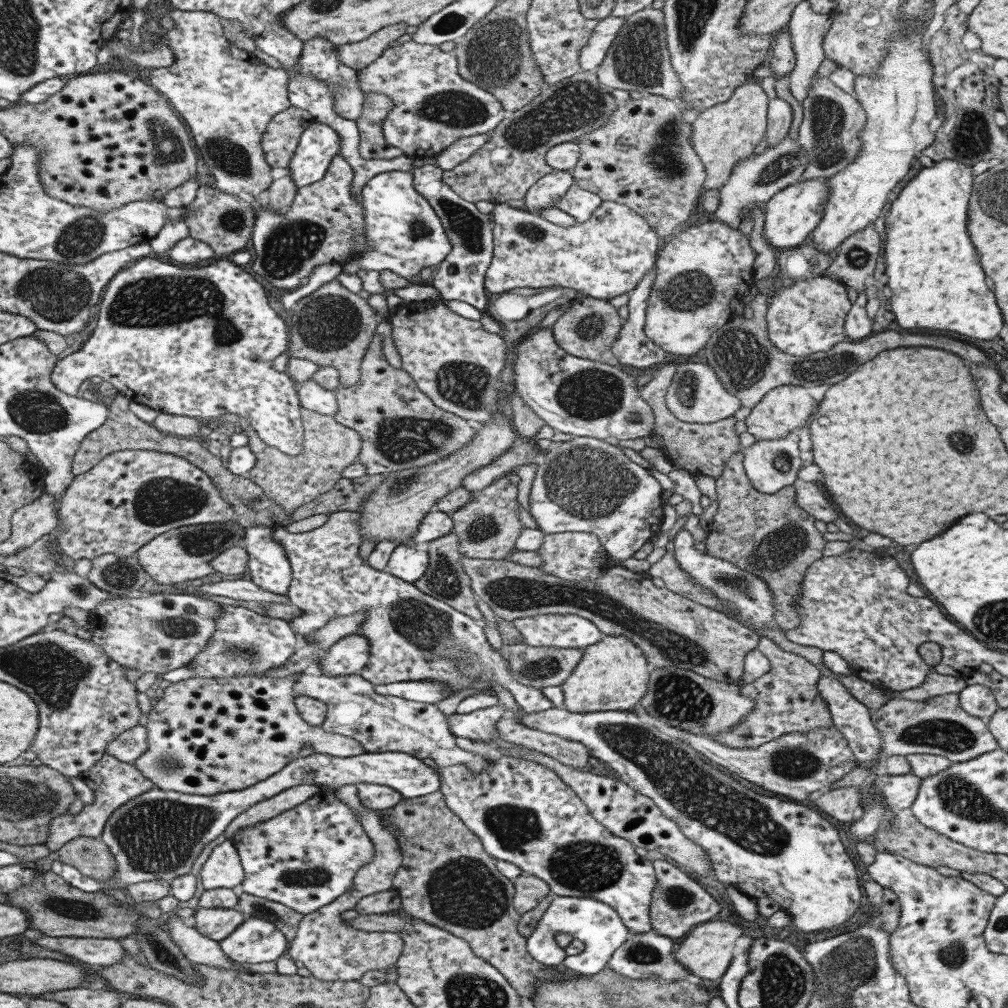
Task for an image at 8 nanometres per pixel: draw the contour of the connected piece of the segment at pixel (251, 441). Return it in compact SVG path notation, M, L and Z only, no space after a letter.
M299 408L302 420L301 450L295 456L285 456L278 448L265 444L245 418L239 416L240 431L247 435L246 447L254 454L254 465L246 477L251 479L263 494L283 508L286 519L281 526L295 520L303 505L327 492L342 476L342 470L356 462L361 439L354 430L335 422L332 416L325 416L305 408Z

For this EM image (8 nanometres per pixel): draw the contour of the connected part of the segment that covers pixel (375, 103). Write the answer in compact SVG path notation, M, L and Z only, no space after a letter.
M362 93L362 107L355 125L358 131L358 154L361 159L371 162L389 161L402 156L399 150L385 143L381 124L392 102L384 94Z

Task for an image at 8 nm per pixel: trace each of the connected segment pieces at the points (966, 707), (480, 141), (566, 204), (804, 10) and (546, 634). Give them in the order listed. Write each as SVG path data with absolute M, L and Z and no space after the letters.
M971 684L958 692L959 706L967 714L985 720L991 716L998 706L991 691L981 684Z
M490 132L461 138L449 144L437 157L433 158L434 164L441 170L451 169L461 164L463 160L469 159L473 152L476 152L483 144L487 143Z
M573 183L565 195L554 203L554 207L573 217L574 222L585 222L600 202L601 200L595 194Z
M800 2L799 8L793 10L788 23L787 31L790 33L790 45L794 52L794 67L788 74L789 92L799 103L805 98L810 79L816 74L819 63L823 60L822 38L829 26L831 19L828 15L818 15L809 8L808 2Z
M538 615L516 619L511 626L521 635L522 643L533 647L554 647L557 649L585 649L604 637L593 623L574 615Z

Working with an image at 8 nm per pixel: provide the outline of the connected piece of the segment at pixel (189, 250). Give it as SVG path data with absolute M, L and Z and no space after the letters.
M187 236L178 240L167 251L167 256L179 266L193 264L193 266L199 267L208 264L211 260L215 260L218 255L213 252L208 244Z

